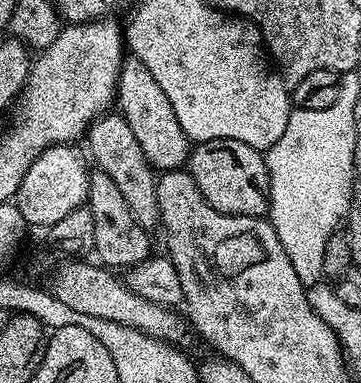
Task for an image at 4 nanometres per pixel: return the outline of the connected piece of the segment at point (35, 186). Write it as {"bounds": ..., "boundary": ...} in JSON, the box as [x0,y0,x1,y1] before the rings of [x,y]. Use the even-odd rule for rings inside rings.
{"bounds":[16,144,92,228],"boundary":[[[74,144],[53,146],[40,152],[40,156],[32,160],[32,168],[28,168],[24,180],[20,180],[20,188],[16,195],[16,205],[27,227],[49,228],[52,224],[56,224],[56,220],[68,216],[68,212],[73,212],[75,208],[86,205],[92,170],[84,154],[84,159],[82,159],[78,148]]]}

